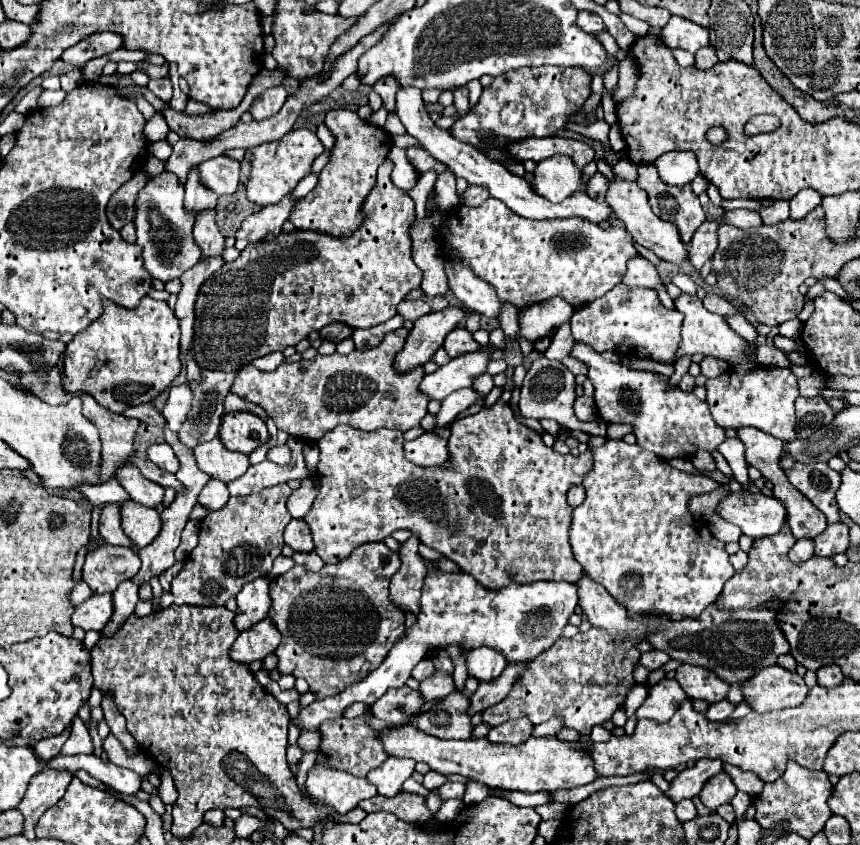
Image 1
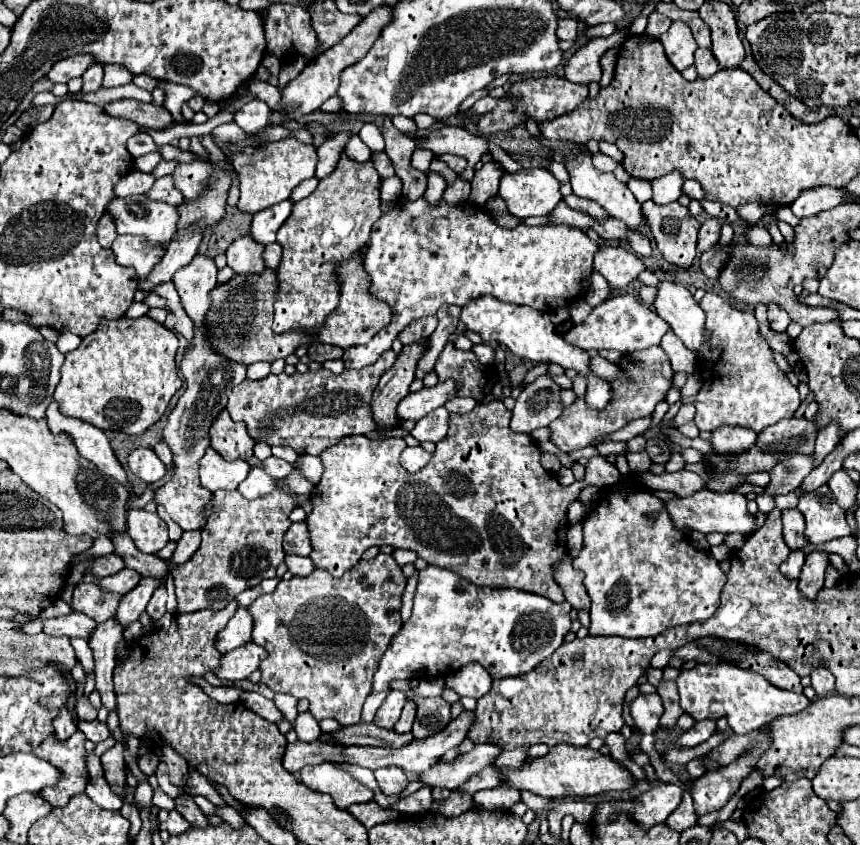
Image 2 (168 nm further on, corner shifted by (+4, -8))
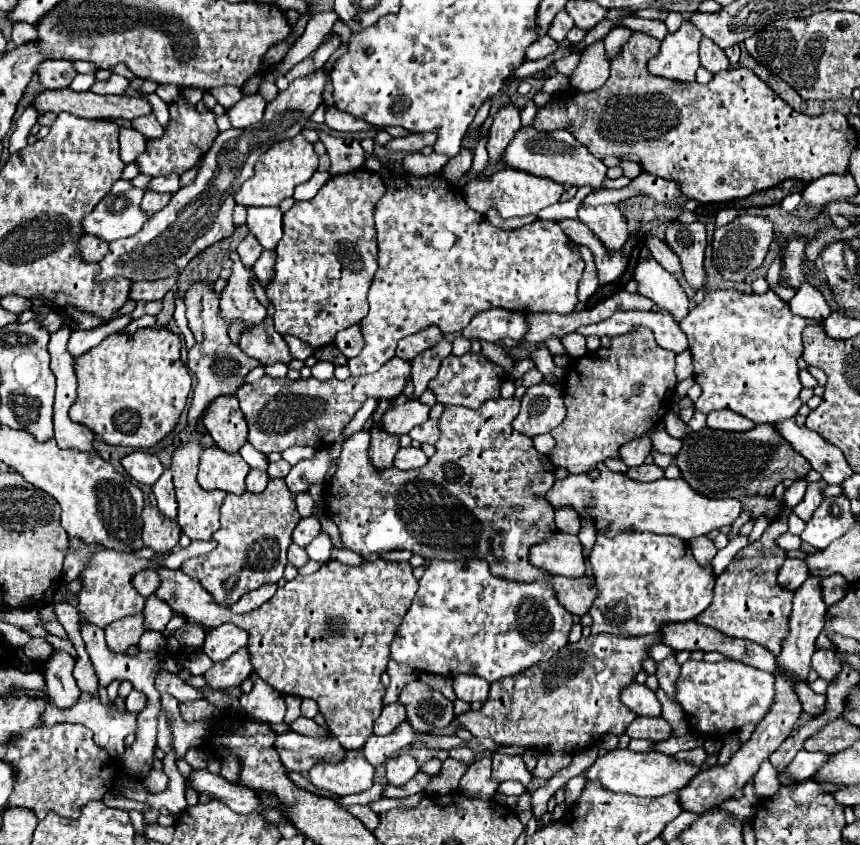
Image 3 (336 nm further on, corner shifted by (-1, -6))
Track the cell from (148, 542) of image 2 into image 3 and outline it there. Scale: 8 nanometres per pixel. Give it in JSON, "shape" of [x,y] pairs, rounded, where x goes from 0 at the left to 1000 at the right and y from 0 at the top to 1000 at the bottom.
{"shape":[[[170,599],[165,606],[165,639],[181,653],[198,653],[209,639],[209,622],[205,615],[193,613],[181,599]]]}

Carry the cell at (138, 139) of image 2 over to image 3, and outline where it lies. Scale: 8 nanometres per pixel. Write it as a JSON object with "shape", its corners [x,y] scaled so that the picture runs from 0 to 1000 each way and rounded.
{"shape":[[[140,151],[140,187],[144,194],[156,192],[170,178],[172,163],[153,151]]]}

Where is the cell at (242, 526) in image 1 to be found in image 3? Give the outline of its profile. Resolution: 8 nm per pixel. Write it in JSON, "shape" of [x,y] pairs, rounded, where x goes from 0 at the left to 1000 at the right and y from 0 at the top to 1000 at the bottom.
{"shape":[[[314,568],[309,580],[302,585],[265,585],[258,596],[258,622],[249,632],[253,649],[244,656],[216,663],[212,677],[233,686],[253,715],[270,717],[286,701],[293,701],[305,691],[321,691],[328,684],[333,651],[340,644],[340,627],[347,615],[349,608],[344,606],[342,587],[330,568]]]}

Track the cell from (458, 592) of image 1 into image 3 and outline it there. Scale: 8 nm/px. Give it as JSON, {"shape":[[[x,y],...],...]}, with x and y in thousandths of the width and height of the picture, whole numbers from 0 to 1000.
{"shape":[[[558,660],[530,665],[500,663],[479,717],[460,746],[453,764],[453,779],[498,798],[514,798],[521,802],[530,798],[551,798],[565,807],[577,807],[642,779],[653,764],[660,762],[663,743],[665,727],[651,717],[642,691],[635,686],[614,691],[586,686],[572,682],[567,665],[560,665]]]}

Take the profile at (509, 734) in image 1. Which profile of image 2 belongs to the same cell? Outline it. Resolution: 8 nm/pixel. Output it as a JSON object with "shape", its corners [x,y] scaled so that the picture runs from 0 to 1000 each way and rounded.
{"shape":[[[552,880],[548,890],[534,892],[527,902],[508,902],[497,914],[487,918],[497,930],[510,930],[529,935],[536,930],[543,921],[548,921],[552,914],[573,907],[576,897],[583,892],[585,885],[580,880]]]}

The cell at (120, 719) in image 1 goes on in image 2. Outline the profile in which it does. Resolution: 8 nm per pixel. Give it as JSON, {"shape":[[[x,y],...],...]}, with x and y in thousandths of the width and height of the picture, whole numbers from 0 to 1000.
{"shape":[[[129,731],[120,738],[113,738],[103,764],[110,776],[110,809],[117,821],[120,836],[129,843],[136,838],[136,826],[131,819],[131,791],[136,781],[136,762],[143,757],[143,743],[138,743],[138,734]]]}

